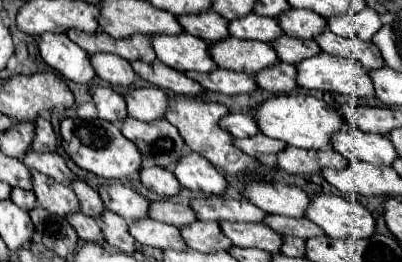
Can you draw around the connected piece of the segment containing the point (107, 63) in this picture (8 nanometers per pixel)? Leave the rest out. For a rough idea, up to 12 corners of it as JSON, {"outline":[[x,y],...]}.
{"outline":[[91,53],[97,77],[129,87],[137,79],[129,61]]}

